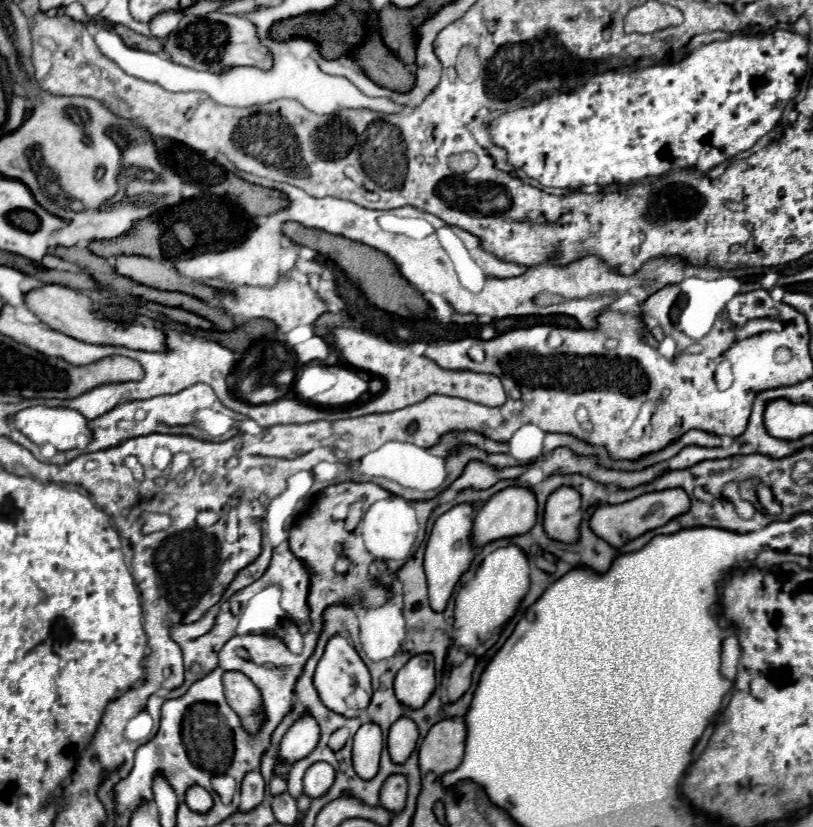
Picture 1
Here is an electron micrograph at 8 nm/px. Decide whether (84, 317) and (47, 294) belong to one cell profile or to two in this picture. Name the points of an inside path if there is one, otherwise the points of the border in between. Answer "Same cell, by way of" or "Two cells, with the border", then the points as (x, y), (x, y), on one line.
Same cell, by way of (66, 299)

